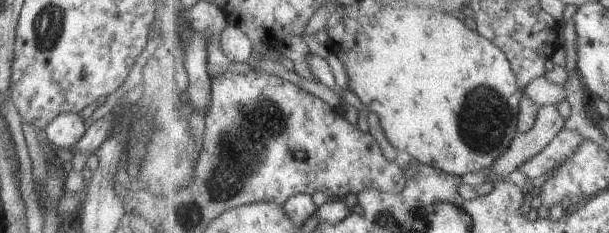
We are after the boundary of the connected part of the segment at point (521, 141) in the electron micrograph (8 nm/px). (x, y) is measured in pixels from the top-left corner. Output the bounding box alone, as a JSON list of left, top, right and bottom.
[488,105,565,177]

